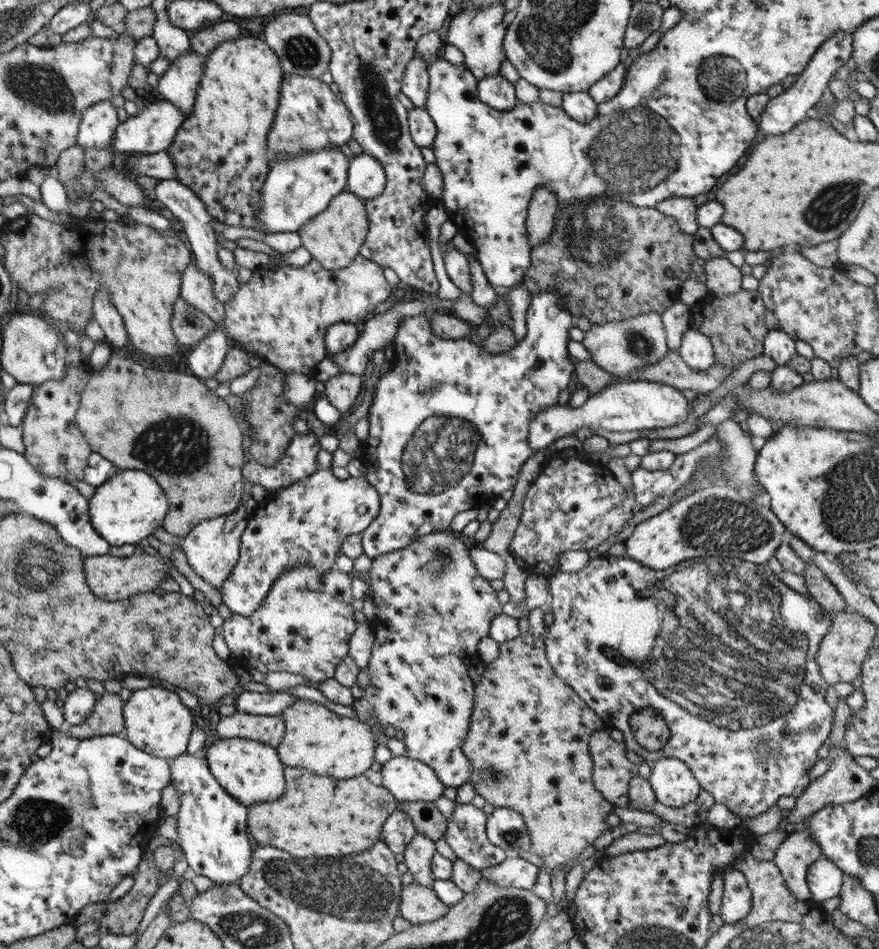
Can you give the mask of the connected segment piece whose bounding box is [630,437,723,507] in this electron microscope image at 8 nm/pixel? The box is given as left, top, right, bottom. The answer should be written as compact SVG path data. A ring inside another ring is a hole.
M711 437L689 452L675 456L674 462L665 471L646 472L639 466L630 474L635 502L646 507L655 498L675 493L677 488L687 483L702 459L715 457L721 450L723 443L718 438Z

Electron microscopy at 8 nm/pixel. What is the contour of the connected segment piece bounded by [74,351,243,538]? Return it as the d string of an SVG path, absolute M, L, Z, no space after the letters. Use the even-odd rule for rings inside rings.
M114 351L103 367L91 370L79 397L74 426L89 444L90 452L99 454L117 470L141 470L157 482L169 502L161 522L167 533L183 538L200 521L223 516L239 506L243 492L241 432L230 414L228 400L215 395L201 379L144 368Z

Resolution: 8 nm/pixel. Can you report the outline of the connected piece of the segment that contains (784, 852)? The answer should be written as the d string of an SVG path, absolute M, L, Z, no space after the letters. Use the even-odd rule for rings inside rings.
M803 828L790 830L780 842L772 861L793 899L803 902L812 899L806 875L810 864L819 856L817 842Z

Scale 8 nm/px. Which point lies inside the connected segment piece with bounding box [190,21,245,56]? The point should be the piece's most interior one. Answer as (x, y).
(205, 39)

